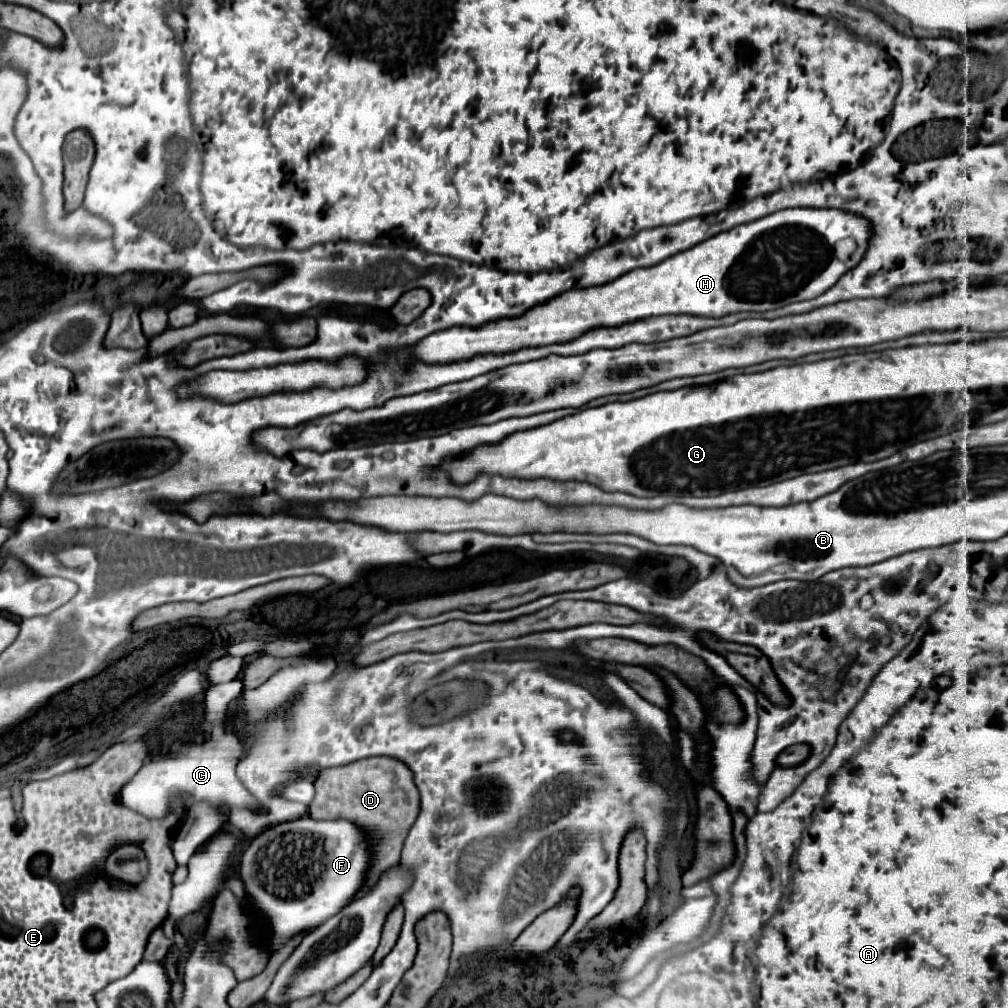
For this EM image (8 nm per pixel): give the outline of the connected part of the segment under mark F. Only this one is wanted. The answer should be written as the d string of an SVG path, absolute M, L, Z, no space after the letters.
M309 816L277 824L253 838L241 856L239 874L255 906L269 916L273 952L297 932L321 926L353 900L369 868L367 846L355 824L347 820L317 822Z

